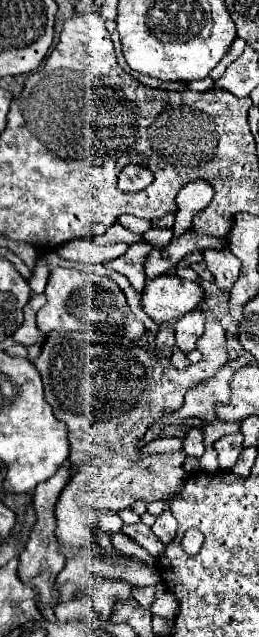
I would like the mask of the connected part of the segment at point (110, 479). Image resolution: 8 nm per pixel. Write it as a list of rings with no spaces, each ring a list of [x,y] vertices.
[[[211,316],[197,341],[197,350],[202,353],[202,359],[181,372],[171,366],[169,358],[157,360],[155,354],[149,354],[123,336],[67,332],[49,334],[45,338],[41,354],[33,366],[41,374],[45,402],[53,408],[55,418],[67,426],[71,446],[69,460],[75,466],[75,478],[71,478],[55,508],[55,536],[59,552],[65,556],[65,568],[57,576],[59,602],[67,602],[77,594],[77,584],[87,572],[87,564],[93,560],[93,552],[99,546],[99,516],[95,514],[131,508],[137,500],[149,504],[171,498],[183,490],[187,480],[183,470],[185,454],[139,456],[137,442],[143,438],[151,422],[157,422],[165,412],[173,412],[183,404],[189,388],[213,376],[219,366],[229,360],[225,330]]]

